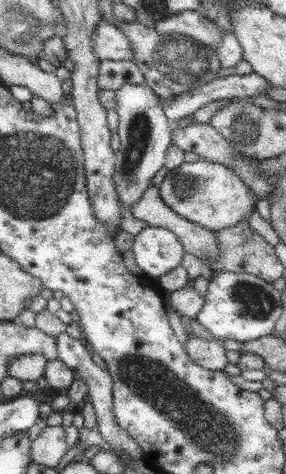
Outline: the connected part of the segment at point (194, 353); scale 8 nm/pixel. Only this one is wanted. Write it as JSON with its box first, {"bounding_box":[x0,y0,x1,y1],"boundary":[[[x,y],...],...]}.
{"bounding_box":[185,335,228,371],"boundary":[[[191,335],[185,344],[188,356],[198,366],[223,371],[228,364],[222,341],[201,339]]]}

